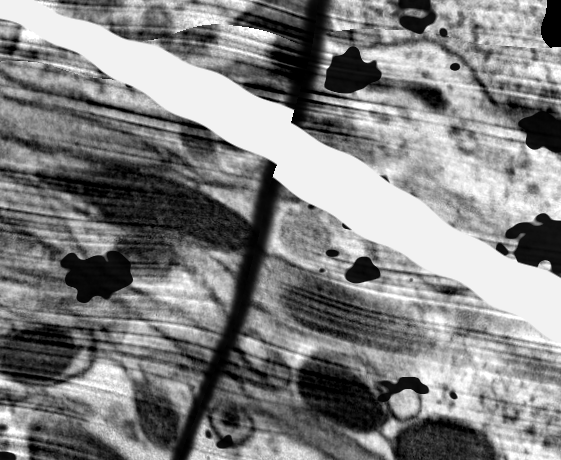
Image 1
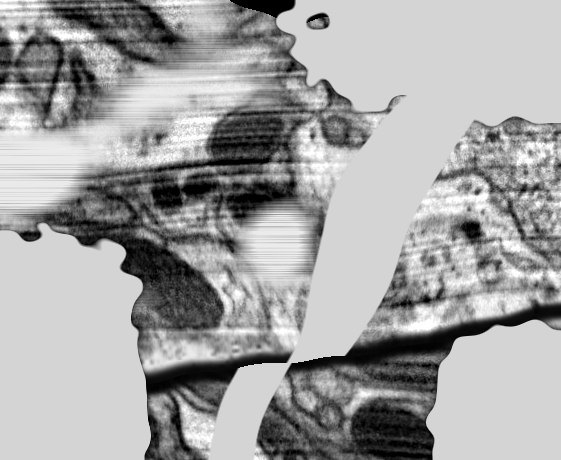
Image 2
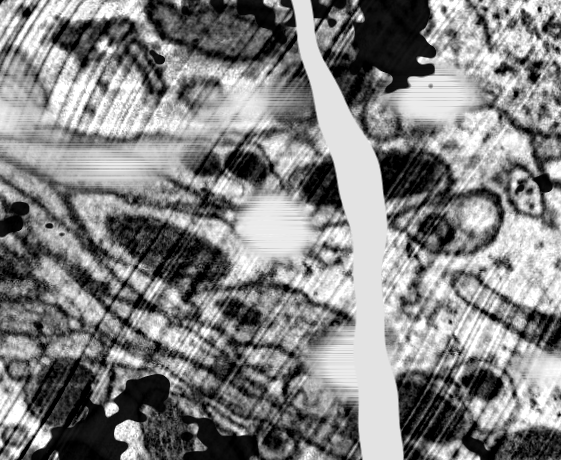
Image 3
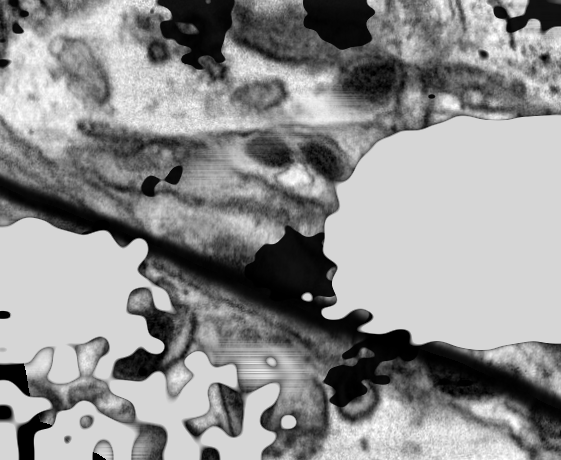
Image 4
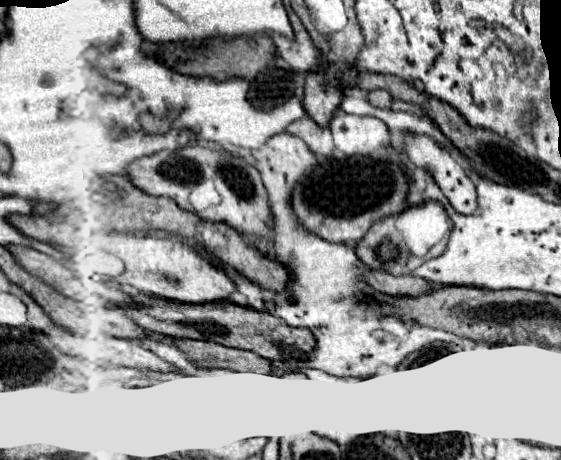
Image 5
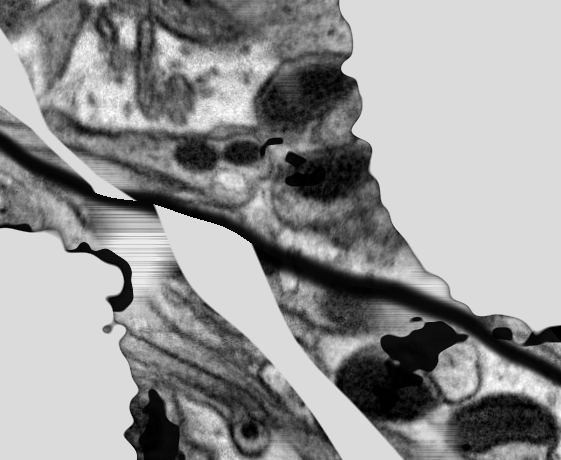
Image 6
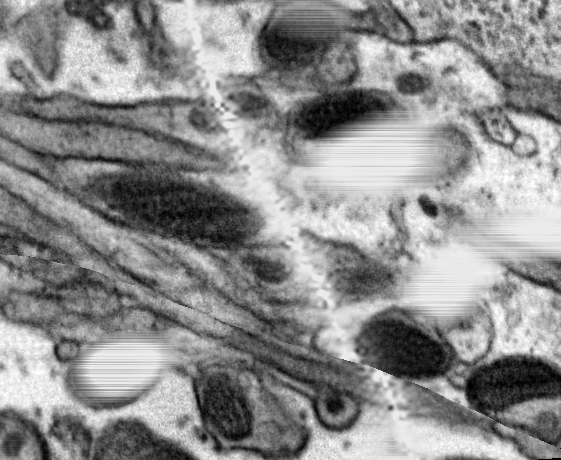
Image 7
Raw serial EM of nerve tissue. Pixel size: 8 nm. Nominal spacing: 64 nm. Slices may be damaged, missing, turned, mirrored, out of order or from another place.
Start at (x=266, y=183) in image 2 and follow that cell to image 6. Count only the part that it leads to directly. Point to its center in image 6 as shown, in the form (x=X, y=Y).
(x=338, y=129)

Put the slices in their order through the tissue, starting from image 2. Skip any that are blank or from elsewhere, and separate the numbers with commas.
2, 1, 6, 7, 3, 4, 5

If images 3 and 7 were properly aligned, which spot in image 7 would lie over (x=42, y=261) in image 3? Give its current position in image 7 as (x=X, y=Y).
(x=56, y=231)

